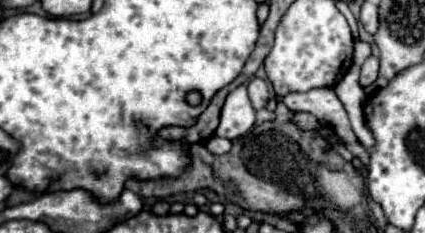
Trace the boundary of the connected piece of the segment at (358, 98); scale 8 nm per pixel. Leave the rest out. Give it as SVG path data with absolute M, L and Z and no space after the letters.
M352 63L351 68L335 86L335 92L339 96L339 100L343 102L349 120L351 120L352 130L358 140L370 149L375 145L372 134L367 130L363 115L363 102L365 102L365 92L359 84L359 74L361 66L355 66Z

